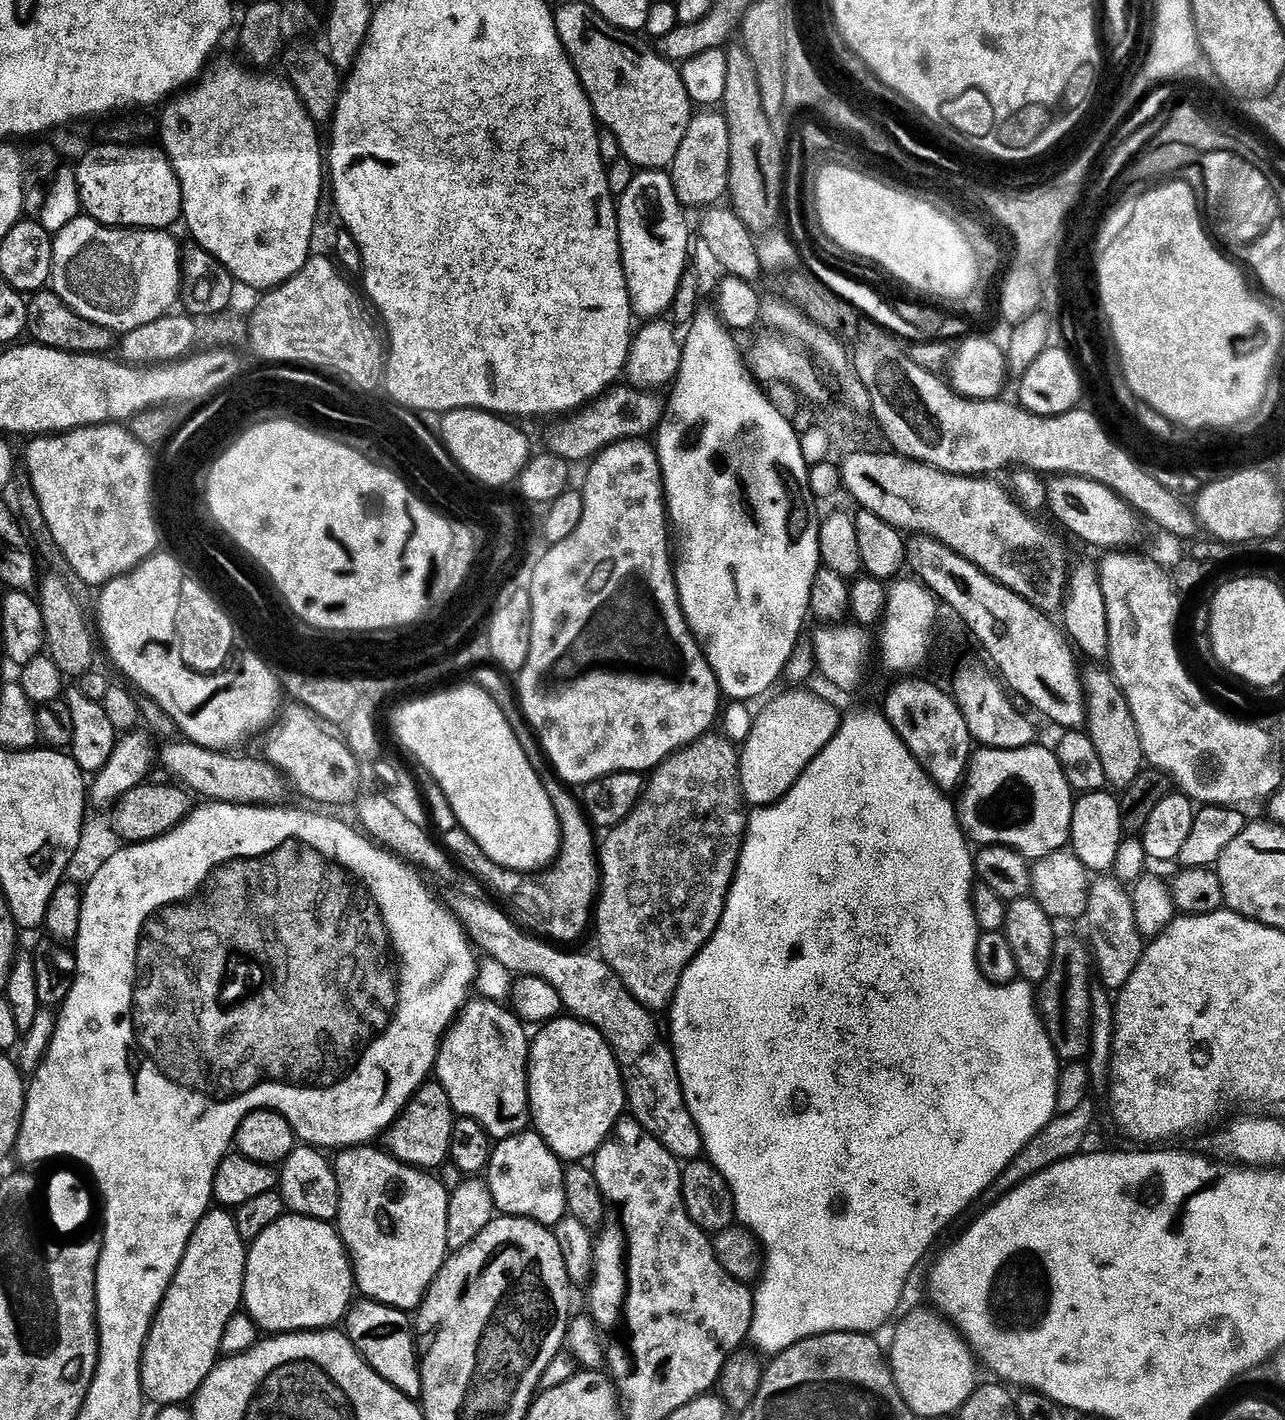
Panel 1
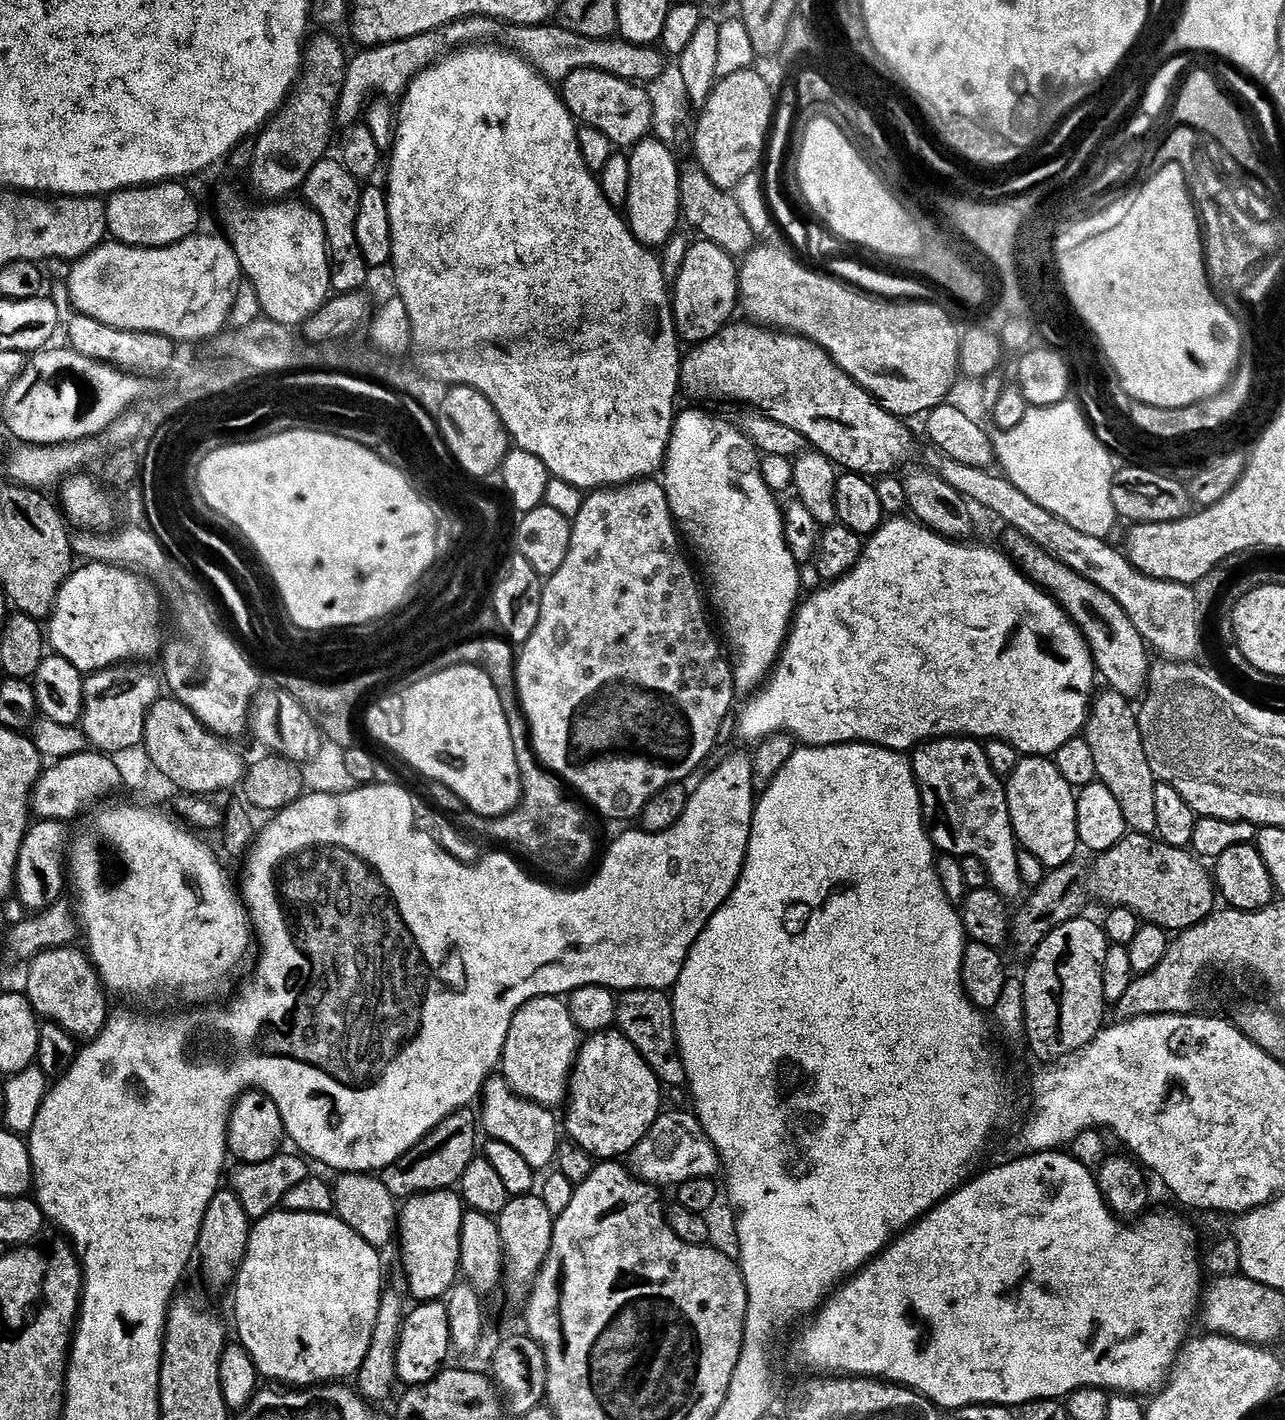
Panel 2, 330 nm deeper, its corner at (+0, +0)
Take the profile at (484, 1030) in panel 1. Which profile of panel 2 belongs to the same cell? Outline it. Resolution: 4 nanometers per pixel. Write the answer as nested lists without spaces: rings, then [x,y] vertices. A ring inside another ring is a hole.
[[[503,1078],[489,1079],[482,1089],[482,1101],[484,1100],[484,1120],[482,1116],[482,1128],[489,1133],[491,1139],[501,1140],[503,1144],[509,1144],[529,1169],[544,1168],[548,1163],[555,1161],[558,1149],[562,1143],[562,1136],[556,1133],[556,1116],[551,1107],[538,1104],[525,1096],[520,1096],[508,1085]]]

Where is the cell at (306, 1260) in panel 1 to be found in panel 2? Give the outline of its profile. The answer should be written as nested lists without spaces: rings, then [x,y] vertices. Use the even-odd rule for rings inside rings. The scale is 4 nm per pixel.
[[[273,1210],[266,1213],[264,1216],[259,1217],[251,1225],[250,1231],[248,1233],[248,1249],[244,1252],[244,1259],[240,1262],[240,1267],[236,1274],[236,1279],[234,1281],[234,1289],[236,1288],[236,1328],[240,1331],[240,1336],[238,1336],[239,1343],[243,1344],[245,1350],[247,1350],[248,1355],[256,1361],[256,1366],[261,1377],[269,1376],[269,1381],[279,1382],[284,1386],[304,1386],[309,1382],[336,1382],[341,1378],[348,1378],[344,1376],[355,1377],[359,1373],[360,1368],[364,1365],[364,1359],[366,1354],[370,1350],[370,1342],[372,1341],[372,1335],[374,1334],[374,1326],[378,1320],[378,1306],[380,1305],[380,1296],[384,1293],[386,1287],[386,1276],[384,1280],[384,1264],[380,1261],[380,1256],[382,1256],[381,1249],[375,1248],[370,1242],[366,1242],[366,1238],[362,1238],[356,1233],[356,1229],[351,1228],[347,1222],[341,1220],[339,1216],[335,1214],[329,1214],[327,1212],[293,1212],[289,1210]]]

